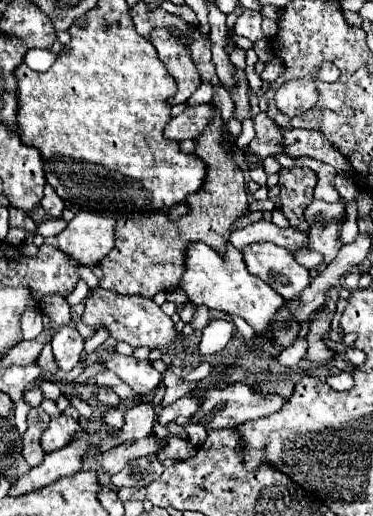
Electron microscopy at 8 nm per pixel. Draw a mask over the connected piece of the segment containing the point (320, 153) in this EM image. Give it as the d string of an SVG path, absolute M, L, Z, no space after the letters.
M288 129L284 133L284 153L290 157L312 157L322 163L334 165L336 169L350 169L350 163L342 153L334 151L332 143L318 131L306 129Z

